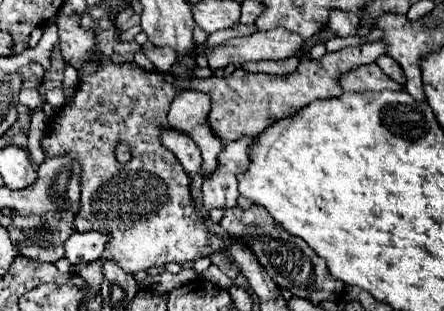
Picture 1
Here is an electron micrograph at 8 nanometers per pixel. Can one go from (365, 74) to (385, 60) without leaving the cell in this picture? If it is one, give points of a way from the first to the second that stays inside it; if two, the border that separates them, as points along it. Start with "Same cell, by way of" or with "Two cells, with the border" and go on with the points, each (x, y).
Two cells, with the border (376, 62), (376, 65), (390, 79), (393, 79), (404, 88)

